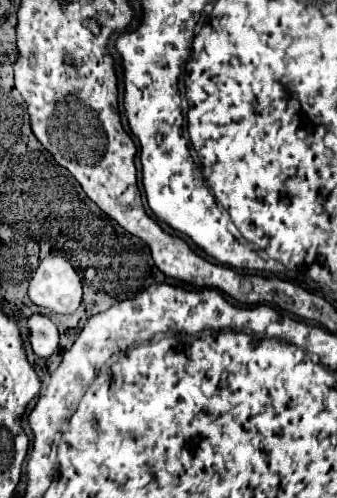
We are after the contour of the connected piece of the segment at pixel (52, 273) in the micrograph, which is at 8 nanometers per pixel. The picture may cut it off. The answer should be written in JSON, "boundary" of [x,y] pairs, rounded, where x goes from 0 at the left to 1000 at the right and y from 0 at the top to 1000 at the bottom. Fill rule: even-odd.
{"boundary":[[[142,514],[89,558],[83,594],[101,610],[136,618],[142,627],[208,631],[237,614],[243,566],[202,522]]]}

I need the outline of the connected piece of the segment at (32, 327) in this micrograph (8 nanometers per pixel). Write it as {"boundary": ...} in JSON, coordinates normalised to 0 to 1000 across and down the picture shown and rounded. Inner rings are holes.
{"boundary":[[[95,631],[83,639],[83,683],[95,703],[125,719],[142,719],[172,703],[172,663],[142,635]]]}

